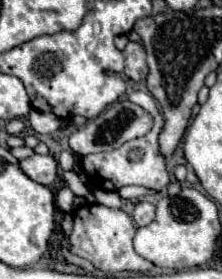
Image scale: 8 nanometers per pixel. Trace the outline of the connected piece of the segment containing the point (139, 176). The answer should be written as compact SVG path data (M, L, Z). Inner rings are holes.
M133 91L133 93L127 95L127 99L131 103L137 103L139 107L143 107L147 113L153 115L153 119L155 119L153 129L145 137L133 139L133 141L125 143L119 149L83 157L83 171L85 171L91 187L97 187L97 189L119 191L121 187L127 187L127 185L139 185L139 187L163 191L169 185L169 179L171 179L169 171L167 171L167 165L165 165L165 157L159 151L159 133L163 131L163 115L157 109L155 99L149 93L145 93L145 91Z

